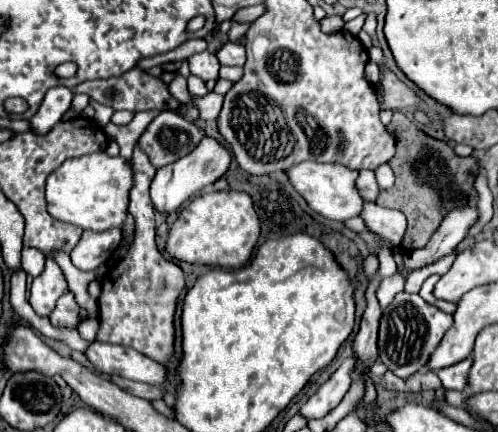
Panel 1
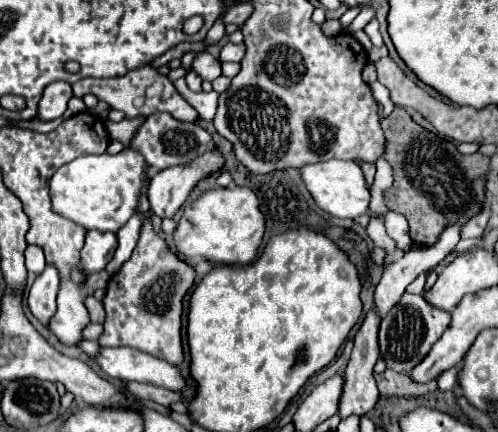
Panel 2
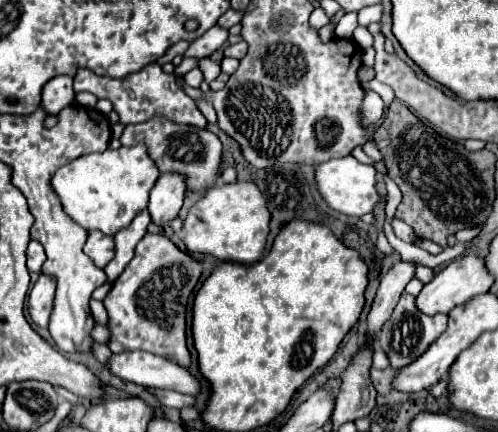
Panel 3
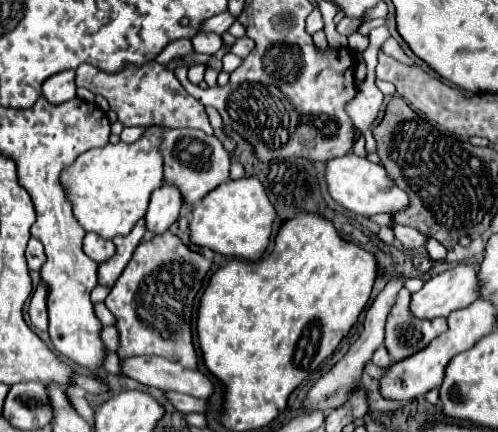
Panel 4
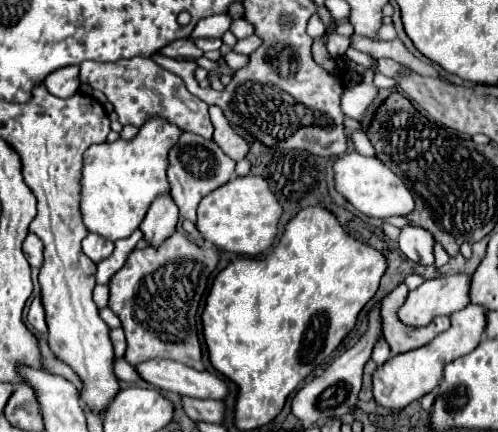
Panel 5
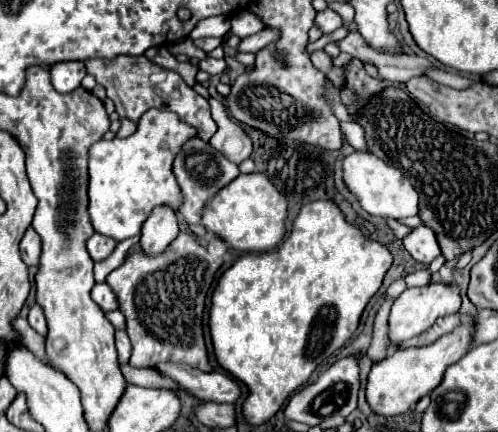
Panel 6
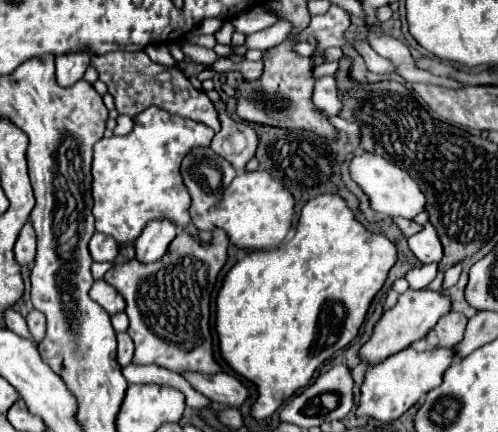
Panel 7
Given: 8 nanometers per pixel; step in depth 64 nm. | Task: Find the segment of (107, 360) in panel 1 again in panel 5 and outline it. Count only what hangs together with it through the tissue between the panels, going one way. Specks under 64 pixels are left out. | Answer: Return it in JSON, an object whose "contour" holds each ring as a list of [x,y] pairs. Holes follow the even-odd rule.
{"contour":[[[146,360],[144,364],[136,364],[134,370],[154,388],[178,392],[180,396],[222,400],[228,394],[228,386],[220,376],[206,370],[194,370],[174,360]]]}

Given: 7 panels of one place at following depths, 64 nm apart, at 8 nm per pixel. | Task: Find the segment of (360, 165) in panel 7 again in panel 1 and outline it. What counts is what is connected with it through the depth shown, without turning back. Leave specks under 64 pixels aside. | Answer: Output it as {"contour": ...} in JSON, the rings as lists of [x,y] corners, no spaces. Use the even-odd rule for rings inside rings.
{"contour":[[[300,162],[294,164],[292,168],[286,170],[286,176],[290,180],[290,184],[296,188],[296,192],[300,192],[300,196],[308,202],[308,206],[318,212],[320,216],[328,218],[328,220],[348,220],[360,214],[362,210],[362,198],[356,190],[356,176],[358,172],[348,170],[340,164],[320,164],[320,162]]]}

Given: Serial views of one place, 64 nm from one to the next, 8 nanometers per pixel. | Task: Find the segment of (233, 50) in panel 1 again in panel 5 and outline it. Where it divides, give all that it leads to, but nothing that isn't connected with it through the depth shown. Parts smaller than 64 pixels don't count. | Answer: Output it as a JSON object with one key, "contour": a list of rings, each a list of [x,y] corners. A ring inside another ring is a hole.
{"contour":[[[248,36],[248,38],[238,40],[232,50],[236,50],[238,54],[246,54],[248,56],[248,54],[252,54],[258,48],[258,44],[262,44],[262,40],[258,36]]]}

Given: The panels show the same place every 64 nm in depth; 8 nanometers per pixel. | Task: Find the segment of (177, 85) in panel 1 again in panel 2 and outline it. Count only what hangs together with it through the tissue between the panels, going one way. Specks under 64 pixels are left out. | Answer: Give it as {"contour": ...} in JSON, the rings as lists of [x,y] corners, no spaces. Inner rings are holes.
{"contour":[[[178,78],[174,82],[174,88],[178,90],[178,94],[188,102],[192,104],[192,108],[200,114],[202,120],[214,120],[214,114],[216,114],[216,104],[218,104],[218,92],[192,92],[186,84],[182,84],[182,78]]]}

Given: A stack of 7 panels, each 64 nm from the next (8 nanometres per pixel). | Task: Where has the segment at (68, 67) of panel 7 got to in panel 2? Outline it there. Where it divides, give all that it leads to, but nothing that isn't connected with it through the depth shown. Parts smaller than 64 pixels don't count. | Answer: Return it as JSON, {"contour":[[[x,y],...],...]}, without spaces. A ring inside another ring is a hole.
{"contour":[[[52,82],[40,100],[38,108],[38,118],[44,122],[56,120],[66,112],[68,100],[72,98],[72,88],[68,82]]]}

